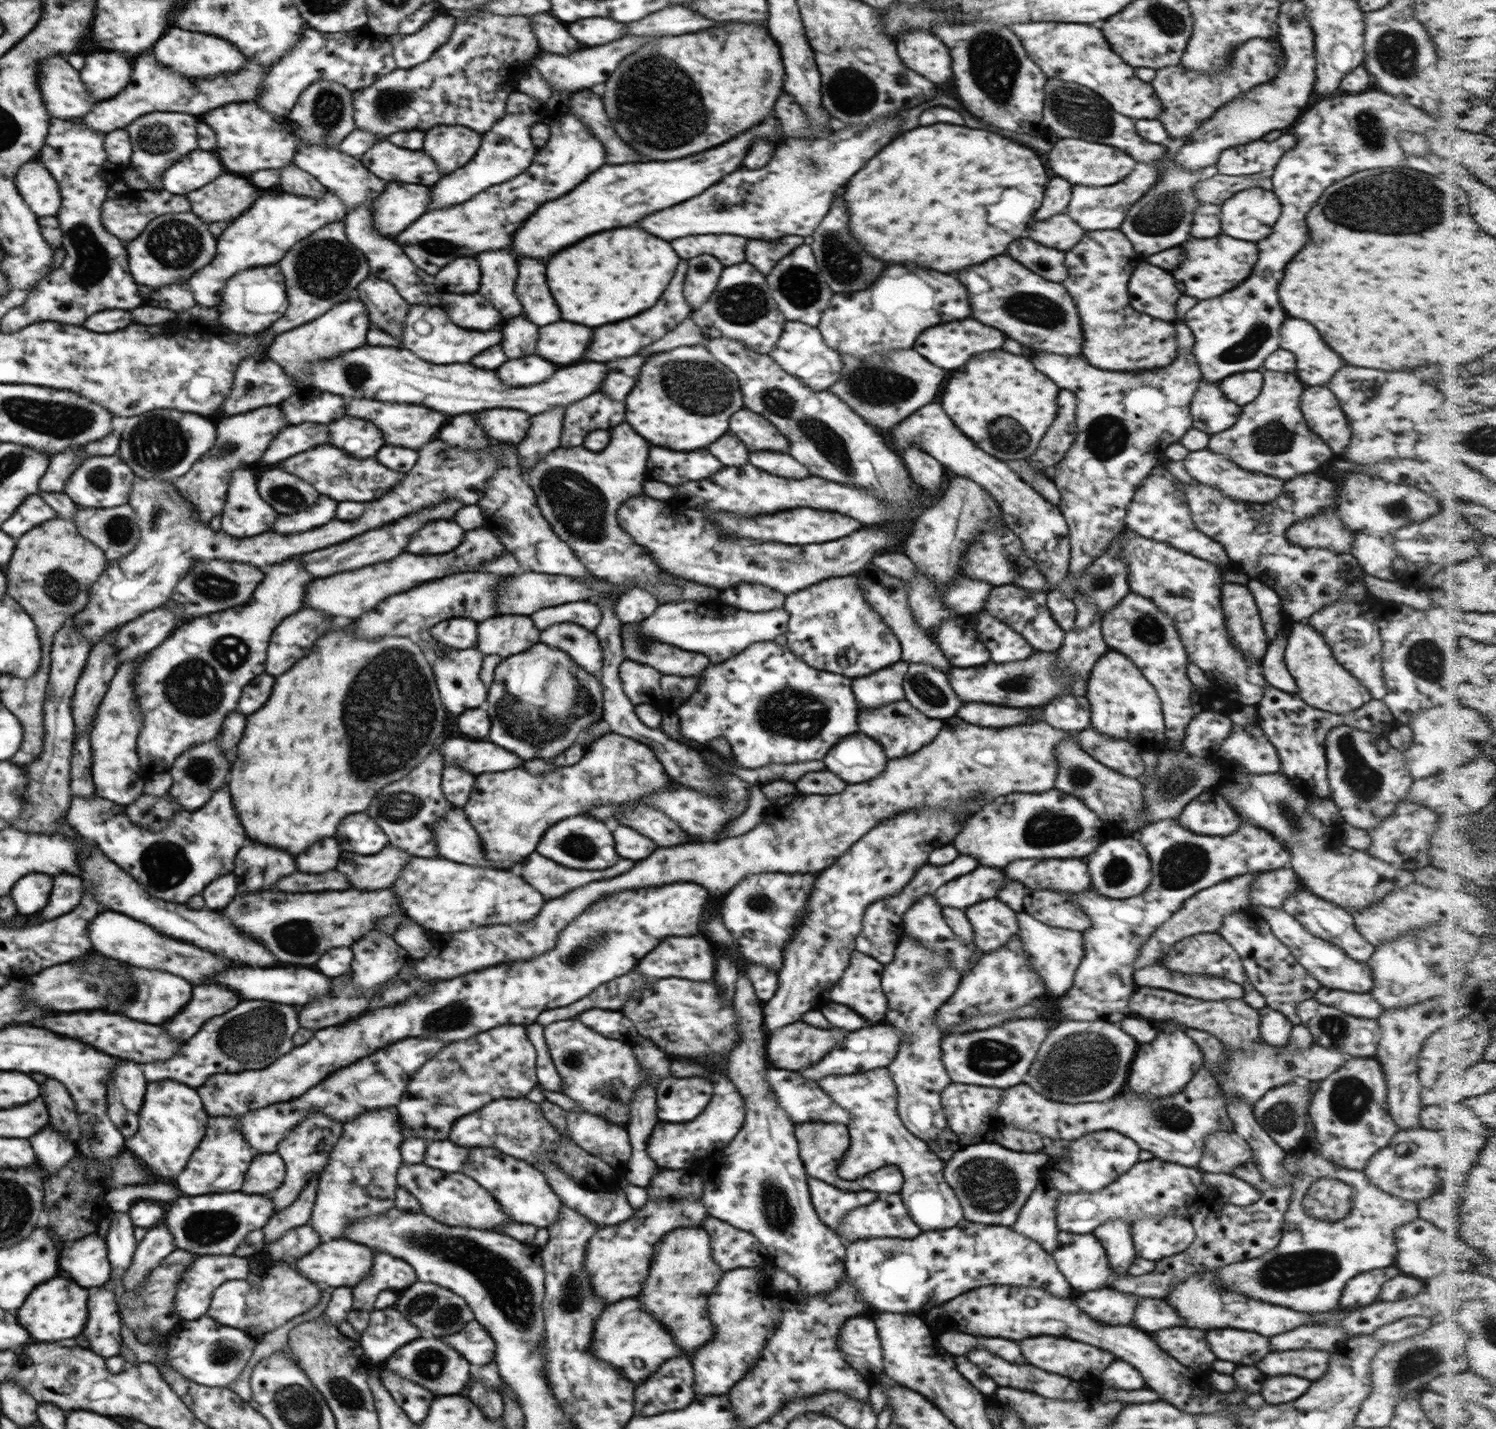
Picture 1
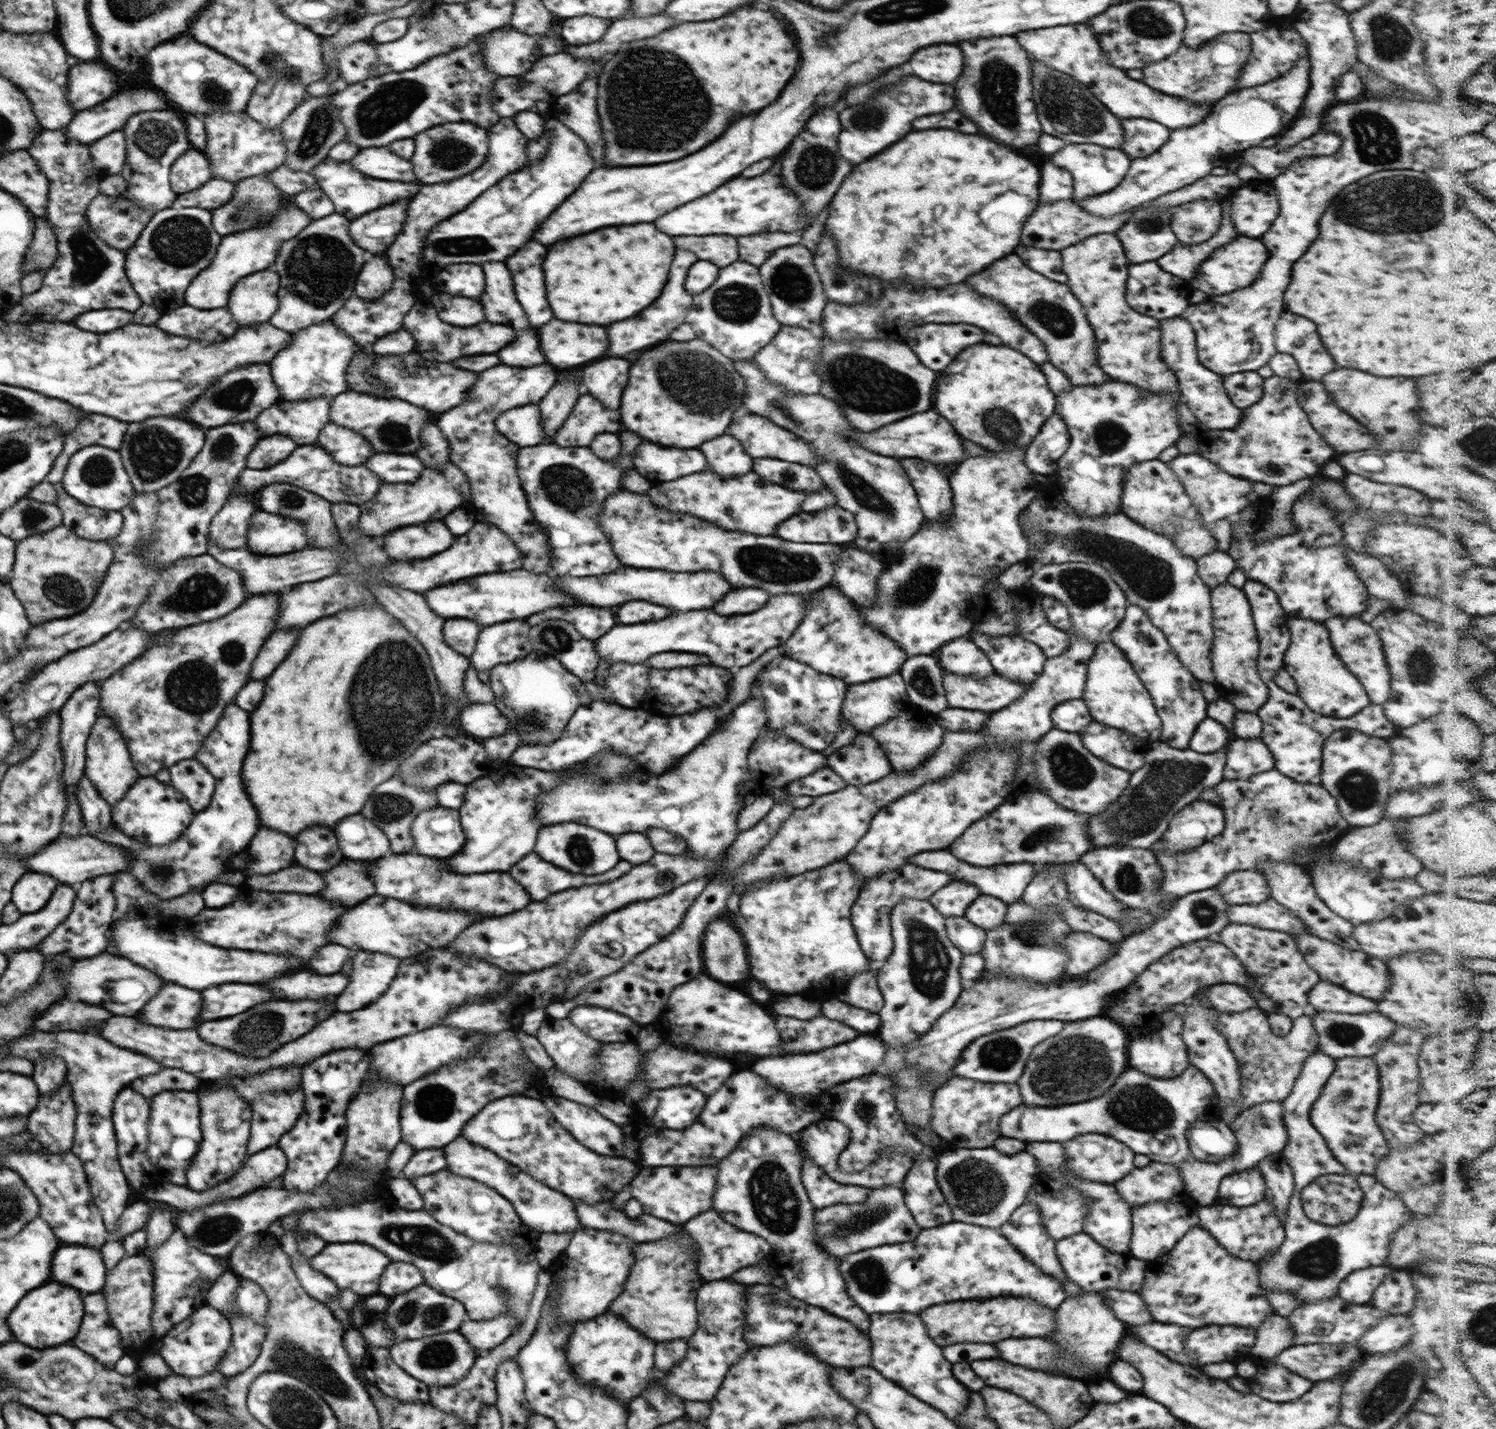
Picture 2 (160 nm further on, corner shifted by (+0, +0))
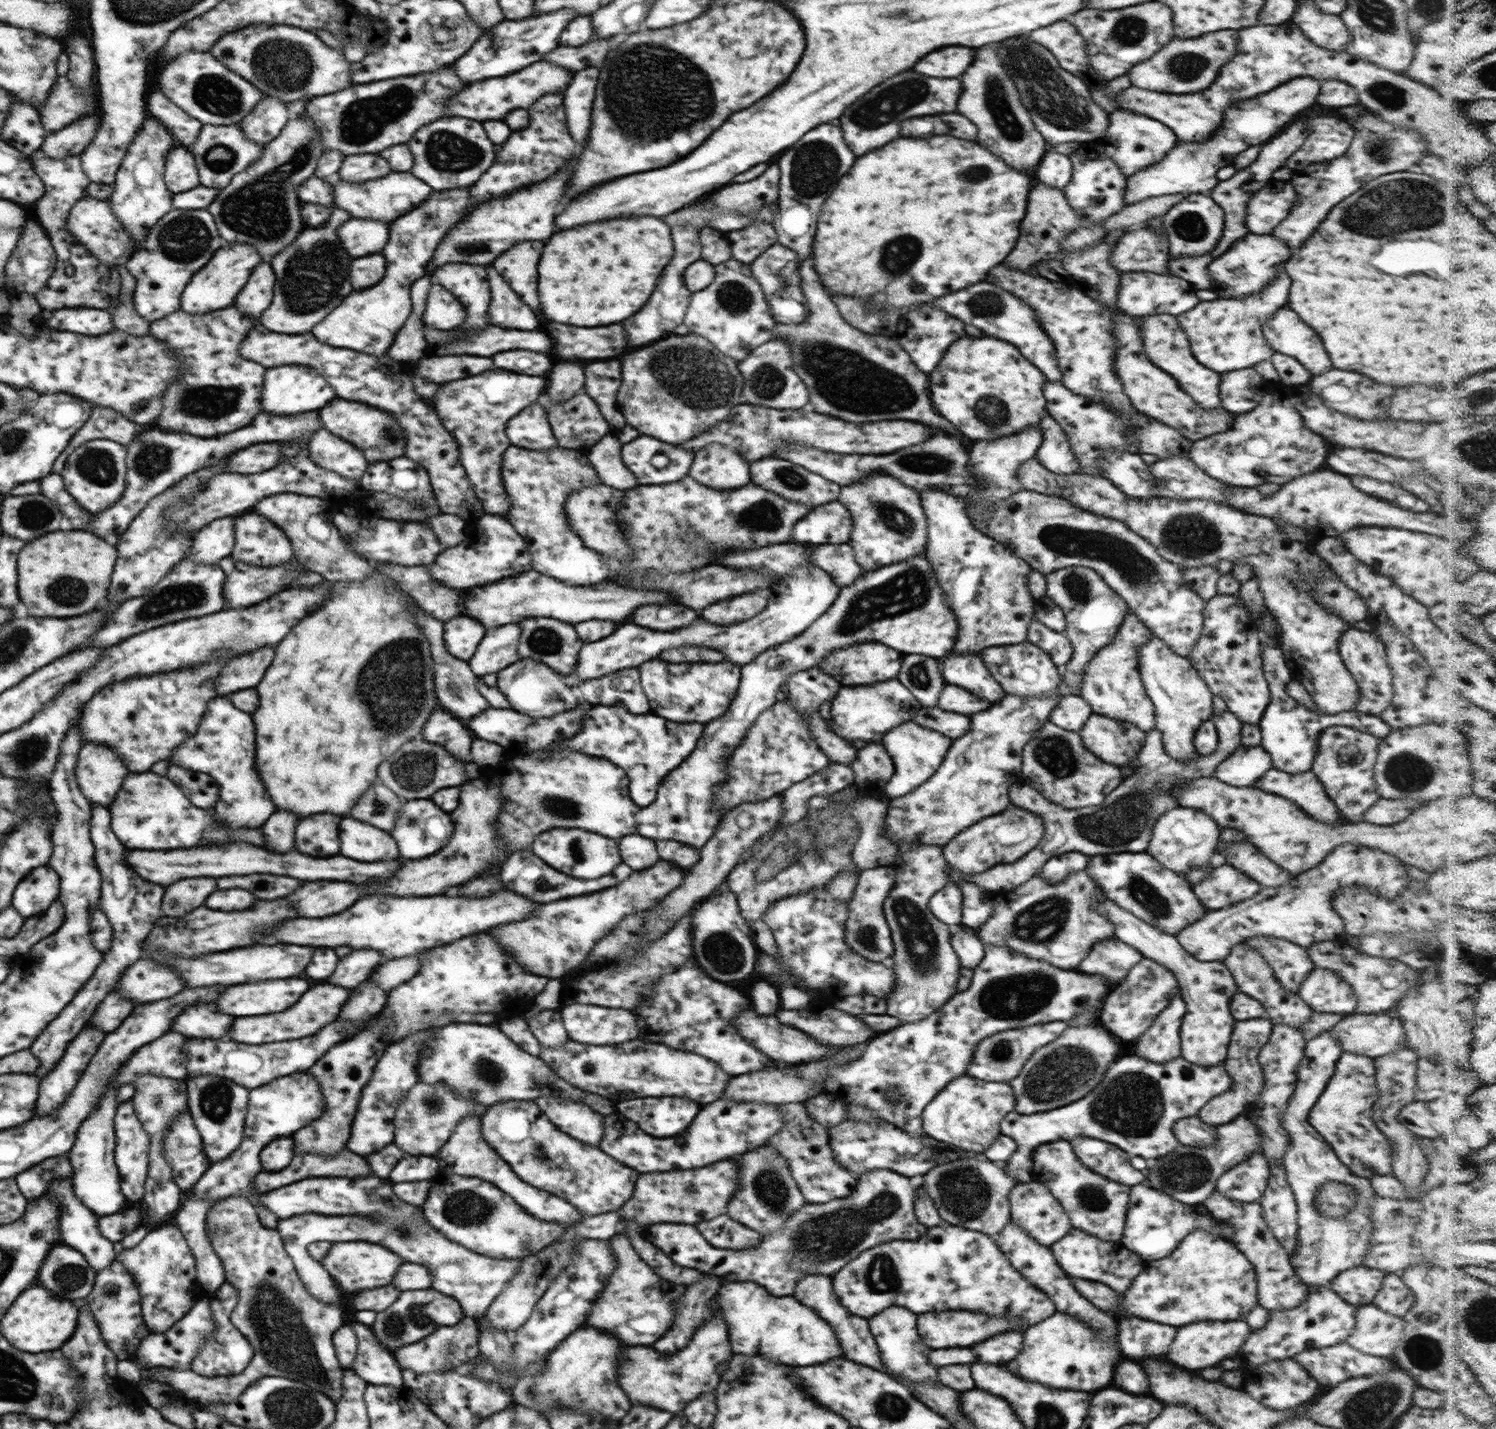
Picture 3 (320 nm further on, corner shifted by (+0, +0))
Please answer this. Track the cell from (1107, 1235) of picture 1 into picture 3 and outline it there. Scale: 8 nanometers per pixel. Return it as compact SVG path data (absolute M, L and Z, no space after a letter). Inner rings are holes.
M1069 1141L1046 1143L1035 1148L1033 1182L1050 1190L1066 1211L1072 1227L1111 1244L1120 1242L1126 1226L1131 1188L1088 1170L1073 1153Z

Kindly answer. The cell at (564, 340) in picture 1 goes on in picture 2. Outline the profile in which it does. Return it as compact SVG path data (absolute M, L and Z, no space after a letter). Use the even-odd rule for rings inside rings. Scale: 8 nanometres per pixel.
M550 320L540 328L540 346L548 362L558 368L590 362L608 350L606 328Z

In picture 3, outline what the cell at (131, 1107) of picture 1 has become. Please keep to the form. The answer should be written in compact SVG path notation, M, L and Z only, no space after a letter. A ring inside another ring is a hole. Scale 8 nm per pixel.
M134 1101L119 1102L118 1112L115 1116L115 1164L121 1176L120 1190L126 1196L126 1200L136 1202L144 1195L144 1180L150 1174L148 1172L148 1160L151 1160L150 1136L143 1128L138 1113L135 1112Z

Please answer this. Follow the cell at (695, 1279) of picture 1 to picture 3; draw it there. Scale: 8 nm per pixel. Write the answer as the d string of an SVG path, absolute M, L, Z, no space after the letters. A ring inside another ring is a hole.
M619 1231L609 1239L617 1263L604 1292L592 1303L588 1319L582 1326L593 1326L611 1332L625 1344L652 1346L675 1323L675 1302L684 1296L686 1286L668 1282L650 1268L631 1245L628 1235Z

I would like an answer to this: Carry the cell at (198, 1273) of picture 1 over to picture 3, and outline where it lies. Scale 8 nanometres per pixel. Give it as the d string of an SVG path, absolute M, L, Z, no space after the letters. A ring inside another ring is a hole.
M165 1226L151 1229L146 1236L134 1248L123 1249L116 1255L116 1261L121 1262L126 1270L133 1276L136 1287L140 1291L141 1311L143 1321L152 1333L166 1332L175 1322L178 1322L197 1301L195 1294L202 1292L197 1282L196 1257L188 1246L180 1228L176 1226Z

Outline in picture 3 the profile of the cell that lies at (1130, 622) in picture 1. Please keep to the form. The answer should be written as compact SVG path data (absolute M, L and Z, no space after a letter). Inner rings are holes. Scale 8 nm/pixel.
M1153 634L1139 650L1139 672L1155 709L1155 728L1161 732L1162 745L1176 760L1198 756L1194 738L1198 727L1213 716L1213 695L1191 662L1176 654L1160 637Z

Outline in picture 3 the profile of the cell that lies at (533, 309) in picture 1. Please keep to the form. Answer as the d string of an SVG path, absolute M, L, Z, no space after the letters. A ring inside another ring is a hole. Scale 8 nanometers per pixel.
M520 242L512 246L508 252L500 254L496 258L496 272L508 280L510 288L522 296L522 300L534 310L540 312L540 302L538 302L538 260L542 254L542 242Z

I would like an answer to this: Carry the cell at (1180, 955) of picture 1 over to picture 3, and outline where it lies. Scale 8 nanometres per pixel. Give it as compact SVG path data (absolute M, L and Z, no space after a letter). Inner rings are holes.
M1142 958L1130 969L1121 984L1114 986L1107 994L1100 1006L1100 1024L1130 1045L1152 1026L1153 1020L1168 1006L1171 996L1180 993L1179 990L1178 981L1171 970L1155 960Z

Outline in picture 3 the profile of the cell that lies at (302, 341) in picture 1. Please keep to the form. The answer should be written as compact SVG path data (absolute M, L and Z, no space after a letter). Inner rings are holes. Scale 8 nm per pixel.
M284 365L267 368L261 388L261 410L272 414L292 415L319 410L337 398L334 389L320 373L311 366Z

